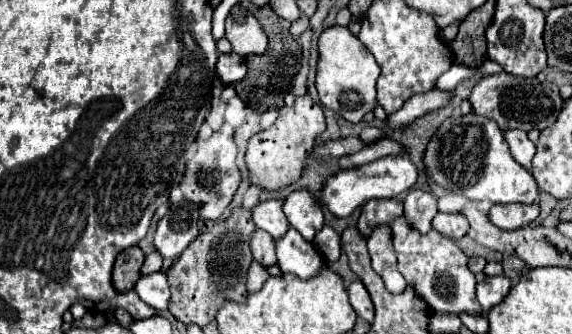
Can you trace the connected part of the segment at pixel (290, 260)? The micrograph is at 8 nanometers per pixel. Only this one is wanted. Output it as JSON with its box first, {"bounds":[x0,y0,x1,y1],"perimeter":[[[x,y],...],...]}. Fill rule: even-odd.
{"bounds":[275,227,325,279],"perimeter":[[[291,227],[283,237],[275,239],[275,249],[277,249],[277,263],[281,271],[293,273],[301,279],[313,277],[325,265],[315,245],[299,237],[299,231]]]}

